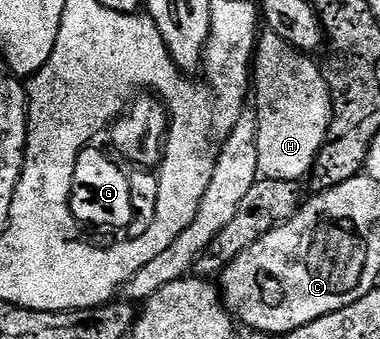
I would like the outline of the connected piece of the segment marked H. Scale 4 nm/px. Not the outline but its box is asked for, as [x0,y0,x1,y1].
[253,30,331,181]

